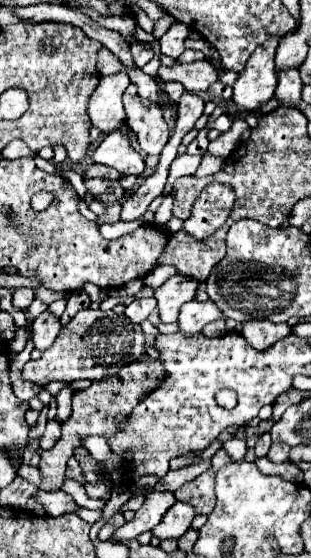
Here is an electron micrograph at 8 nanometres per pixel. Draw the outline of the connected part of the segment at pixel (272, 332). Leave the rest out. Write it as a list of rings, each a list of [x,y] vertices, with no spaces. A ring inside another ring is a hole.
[[[249,321],[245,323],[245,329],[243,329],[243,337],[257,351],[269,349],[271,345],[285,339],[287,335],[291,335],[291,327],[287,323],[275,325],[271,321]]]

